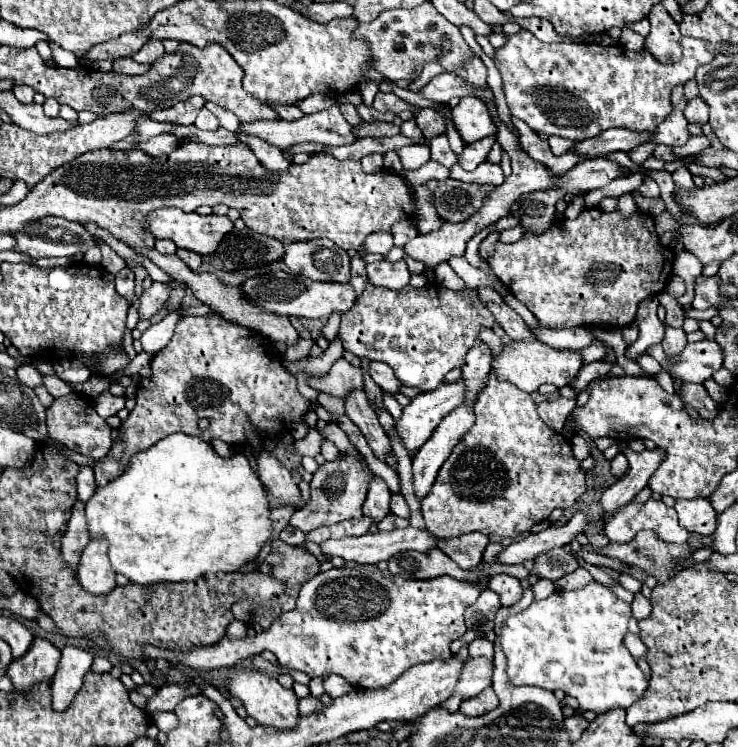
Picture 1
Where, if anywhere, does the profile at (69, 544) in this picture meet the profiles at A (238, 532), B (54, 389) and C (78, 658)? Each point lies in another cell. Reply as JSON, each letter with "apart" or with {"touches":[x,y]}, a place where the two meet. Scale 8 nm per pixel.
{"A":{"touches":[86,522]},"B":"apart","C":"apart"}

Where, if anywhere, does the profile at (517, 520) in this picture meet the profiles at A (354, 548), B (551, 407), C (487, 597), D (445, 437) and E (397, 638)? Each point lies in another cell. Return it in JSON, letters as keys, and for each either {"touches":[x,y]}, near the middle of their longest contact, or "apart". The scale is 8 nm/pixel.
{"A":{"touches":[432,534]},"B":{"touches":[543,420]},"C":"apart","D":{"touches":[449,455]},"E":"apart"}

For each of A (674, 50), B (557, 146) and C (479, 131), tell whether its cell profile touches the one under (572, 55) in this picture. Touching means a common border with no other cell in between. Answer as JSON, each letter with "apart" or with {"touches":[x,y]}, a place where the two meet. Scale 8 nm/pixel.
{"A":{"touches":[663,61]},"B":{"touches":[562,137]},"C":"apart"}

